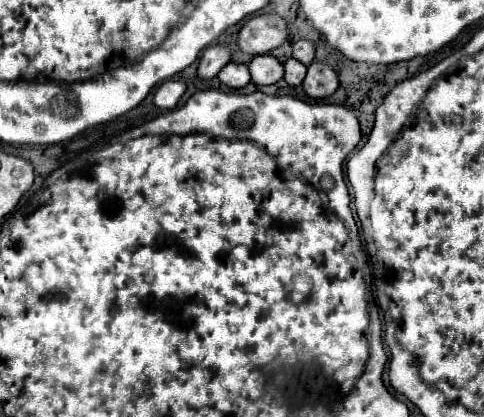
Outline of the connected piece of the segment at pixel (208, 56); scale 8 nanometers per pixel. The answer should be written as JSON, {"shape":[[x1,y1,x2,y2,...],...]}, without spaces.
{"shape":[[214,45,214,47,208,47,204,49,202,57,200,57,200,63,198,63,198,75,202,79,212,79,218,75,218,71,230,63,230,51,228,47,224,45]]}

